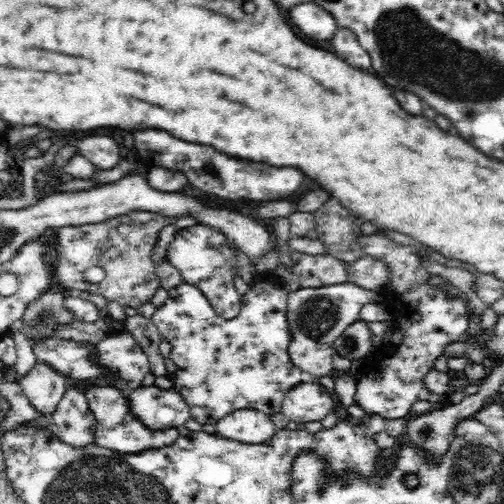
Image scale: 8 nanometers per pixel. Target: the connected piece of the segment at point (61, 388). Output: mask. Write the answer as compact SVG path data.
M36 362L20 380L20 390L40 414L50 416L54 414L58 402L64 398L68 384L68 376L62 376L44 362Z

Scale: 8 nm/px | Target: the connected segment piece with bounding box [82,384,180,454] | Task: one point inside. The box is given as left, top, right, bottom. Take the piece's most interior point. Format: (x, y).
(117, 428)

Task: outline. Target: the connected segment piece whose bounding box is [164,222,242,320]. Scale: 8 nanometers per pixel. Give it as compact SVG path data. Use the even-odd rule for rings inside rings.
M198 222L196 226L180 228L174 234L174 240L168 246L166 258L184 278L184 284L196 286L212 304L218 316L224 316L224 320L238 318L242 310L242 298L236 288L238 278L238 258L236 258L236 244L218 228Z

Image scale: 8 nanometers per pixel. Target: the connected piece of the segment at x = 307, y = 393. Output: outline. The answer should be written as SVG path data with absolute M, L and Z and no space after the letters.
M300 382L286 394L280 414L302 428L308 422L320 422L328 414L334 414L334 400L322 384Z

